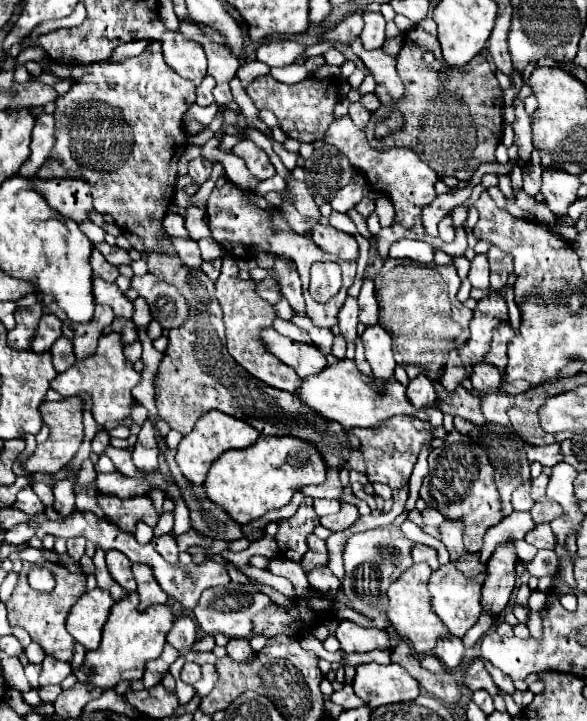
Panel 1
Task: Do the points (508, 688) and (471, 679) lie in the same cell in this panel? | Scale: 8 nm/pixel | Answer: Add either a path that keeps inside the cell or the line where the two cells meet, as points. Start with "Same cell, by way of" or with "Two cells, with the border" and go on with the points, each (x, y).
Two cells, with the border (485, 662), (485, 667), (488, 669), (488, 672), (492, 675), (492, 678), (496, 683), (496, 686), (498, 686), (498, 688), (501, 691)

